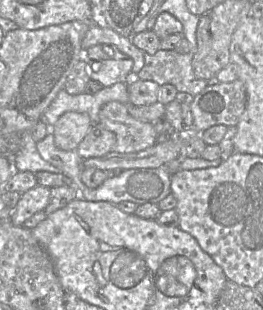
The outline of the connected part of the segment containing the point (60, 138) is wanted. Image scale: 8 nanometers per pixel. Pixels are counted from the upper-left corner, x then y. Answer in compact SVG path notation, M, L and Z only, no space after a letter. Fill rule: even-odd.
M65 112L50 128L54 143L60 150L76 150L92 127L89 115L80 112Z

